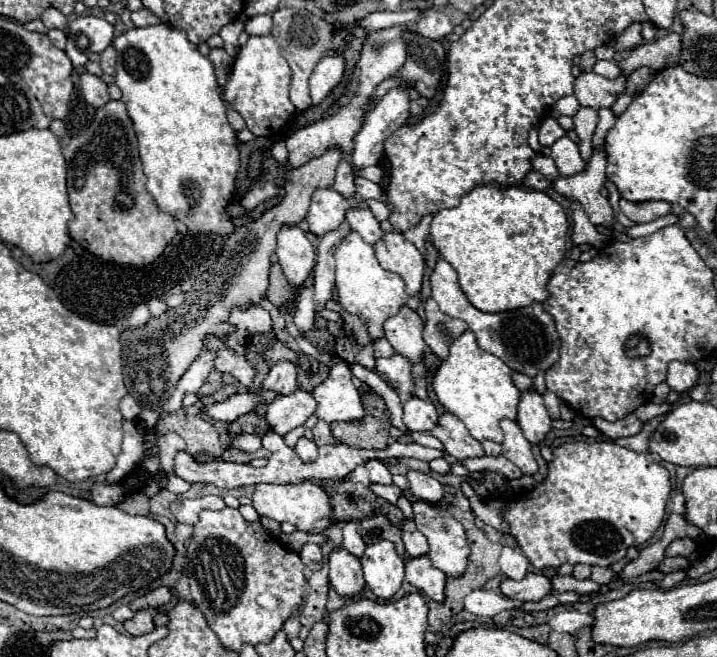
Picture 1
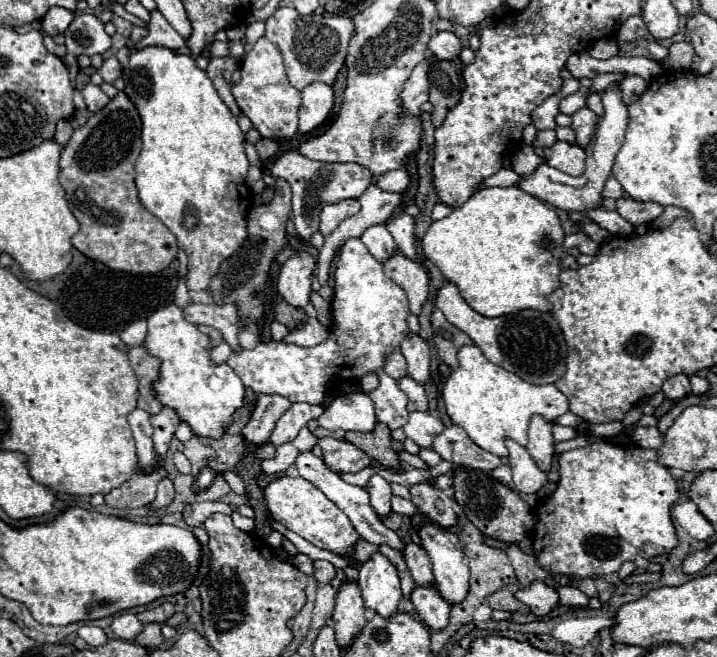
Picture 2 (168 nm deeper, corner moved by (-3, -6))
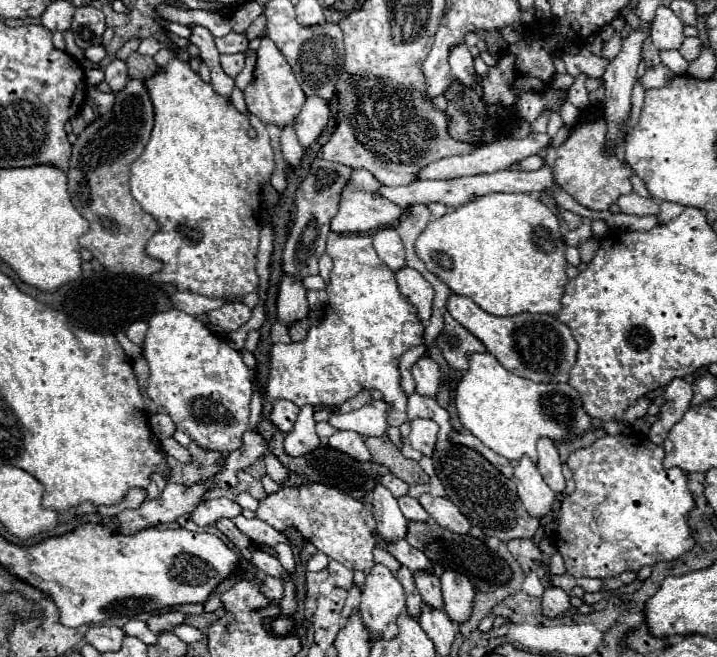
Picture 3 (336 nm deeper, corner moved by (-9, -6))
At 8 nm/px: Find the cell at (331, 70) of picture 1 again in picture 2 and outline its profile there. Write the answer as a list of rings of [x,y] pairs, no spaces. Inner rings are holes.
[[[311,83],[303,89],[303,103],[299,107],[299,133],[305,135],[321,125],[333,107],[333,89],[325,83]]]

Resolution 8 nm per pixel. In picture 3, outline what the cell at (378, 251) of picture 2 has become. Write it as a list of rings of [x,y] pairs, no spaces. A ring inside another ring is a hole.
[[[383,227],[373,235],[373,249],[391,271],[405,267],[405,249],[393,227]]]

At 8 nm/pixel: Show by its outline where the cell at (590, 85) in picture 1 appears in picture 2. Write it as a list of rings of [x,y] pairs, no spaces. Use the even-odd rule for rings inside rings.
[[[627,75],[621,81],[621,97],[625,105],[631,105],[635,99],[639,99],[643,95],[643,91],[649,87],[649,81],[645,81],[643,77],[637,75]]]

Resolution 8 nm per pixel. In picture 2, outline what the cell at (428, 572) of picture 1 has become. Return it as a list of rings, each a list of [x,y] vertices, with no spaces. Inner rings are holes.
[[[415,587],[411,593],[411,601],[415,605],[421,621],[435,631],[441,631],[449,623],[449,603],[437,593],[435,587]]]

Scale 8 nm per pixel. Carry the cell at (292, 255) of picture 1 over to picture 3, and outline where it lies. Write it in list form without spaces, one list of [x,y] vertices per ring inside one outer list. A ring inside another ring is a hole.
[[[285,275],[279,287],[279,299],[277,299],[277,317],[281,323],[289,325],[297,319],[303,319],[309,311],[307,301],[307,289],[301,279],[295,279],[291,275]]]

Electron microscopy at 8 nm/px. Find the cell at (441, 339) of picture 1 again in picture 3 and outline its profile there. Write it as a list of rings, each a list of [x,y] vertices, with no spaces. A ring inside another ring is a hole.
[[[445,313],[445,327],[437,337],[437,345],[449,367],[453,369],[467,369],[471,353],[483,353],[485,345],[471,335],[463,325],[459,325],[449,313]]]

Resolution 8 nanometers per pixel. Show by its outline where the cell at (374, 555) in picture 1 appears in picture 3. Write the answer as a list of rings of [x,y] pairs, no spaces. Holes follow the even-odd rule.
[[[375,565],[367,575],[361,597],[361,617],[371,631],[371,637],[383,635],[385,639],[391,639],[397,635],[397,617],[403,611],[405,591],[401,583],[385,565]]]

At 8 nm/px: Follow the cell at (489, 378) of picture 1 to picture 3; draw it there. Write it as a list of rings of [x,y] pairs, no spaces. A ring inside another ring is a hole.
[[[473,353],[469,357],[469,369],[463,373],[463,379],[459,381],[455,391],[455,405],[463,427],[471,431],[483,445],[509,461],[521,459],[521,455],[529,455],[533,461],[537,461],[535,443],[539,437],[551,437],[553,441],[561,441],[563,437],[583,435],[593,429],[591,417],[587,417],[581,407],[579,393],[569,383],[533,383],[503,369],[491,353]]]

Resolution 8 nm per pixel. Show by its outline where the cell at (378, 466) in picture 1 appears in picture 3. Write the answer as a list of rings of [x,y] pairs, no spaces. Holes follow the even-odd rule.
[[[383,483],[375,485],[371,493],[371,505],[373,505],[373,519],[377,523],[377,533],[381,537],[403,539],[407,535],[407,519],[403,517],[397,499]]]

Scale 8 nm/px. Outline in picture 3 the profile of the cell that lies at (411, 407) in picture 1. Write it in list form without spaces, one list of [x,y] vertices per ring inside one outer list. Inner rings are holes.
[[[415,419],[411,421],[411,435],[409,435],[409,445],[423,455],[433,455],[435,443],[437,443],[437,433],[439,427],[433,419]]]

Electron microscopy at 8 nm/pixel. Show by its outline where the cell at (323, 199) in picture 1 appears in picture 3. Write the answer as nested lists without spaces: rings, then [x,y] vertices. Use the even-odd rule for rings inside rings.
[[[355,169],[353,171],[353,179],[351,183],[343,189],[341,193],[341,203],[339,203],[339,211],[337,215],[331,219],[331,231],[335,233],[355,233],[355,231],[371,231],[375,227],[383,227],[387,223],[393,223],[395,219],[401,217],[401,209],[393,203],[389,203],[387,199],[377,197],[377,189],[381,183],[377,183],[377,179],[373,175],[369,175],[369,171],[365,169]]]

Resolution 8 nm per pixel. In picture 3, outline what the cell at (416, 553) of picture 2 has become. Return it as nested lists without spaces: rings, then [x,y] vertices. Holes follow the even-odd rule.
[[[415,571],[413,577],[415,577],[415,585],[417,585],[423,601],[431,607],[443,607],[439,577],[429,571]]]

